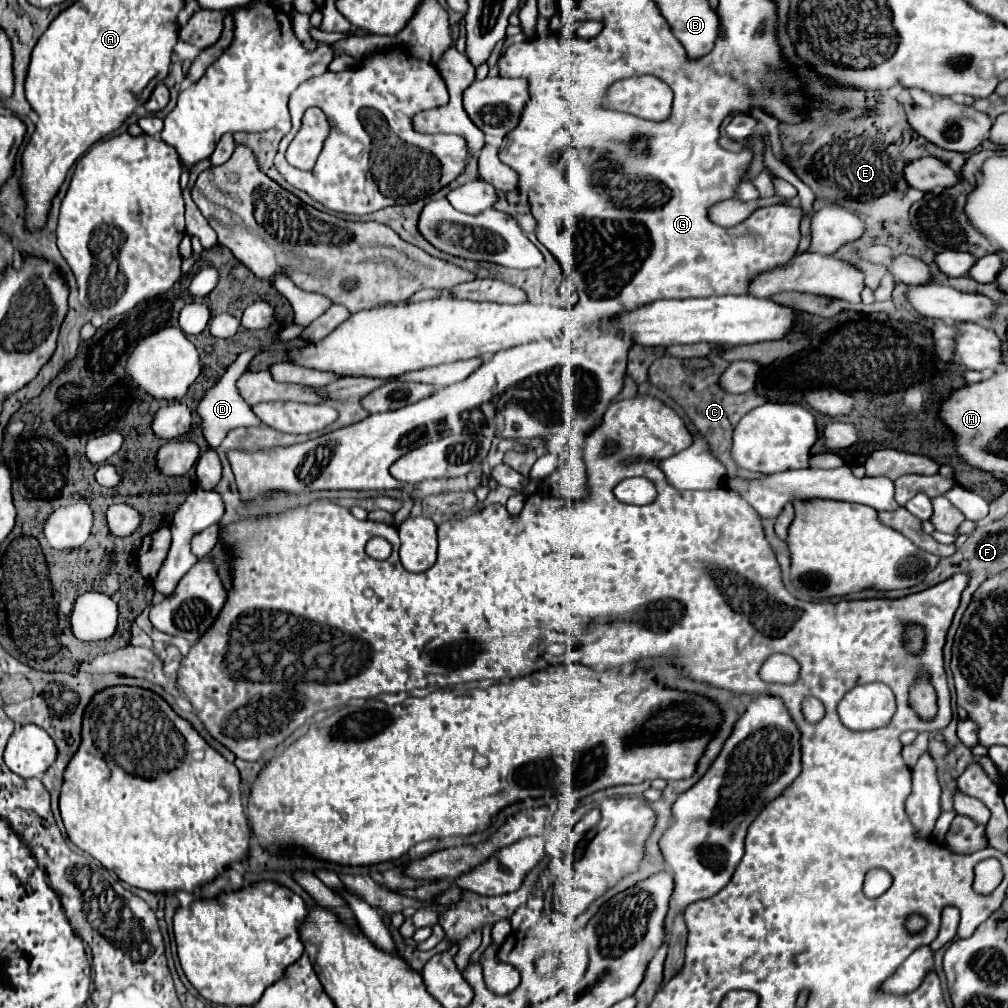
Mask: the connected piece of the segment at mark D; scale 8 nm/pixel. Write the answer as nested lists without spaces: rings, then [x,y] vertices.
[[[251,349],[238,354],[234,364],[226,370],[226,374],[214,384],[210,386],[204,396],[200,398],[198,406],[196,406],[196,414],[200,416],[200,428],[204,432],[204,438],[210,446],[214,446],[214,450],[218,450],[218,446],[226,438],[226,434],[234,428],[242,428],[242,426],[260,426],[262,422],[254,416],[254,412],[250,412],[250,406],[244,402],[244,398],[240,396],[238,388],[236,388],[236,380],[238,376],[246,370],[248,362],[252,360],[257,354],[260,353],[259,349]]]

